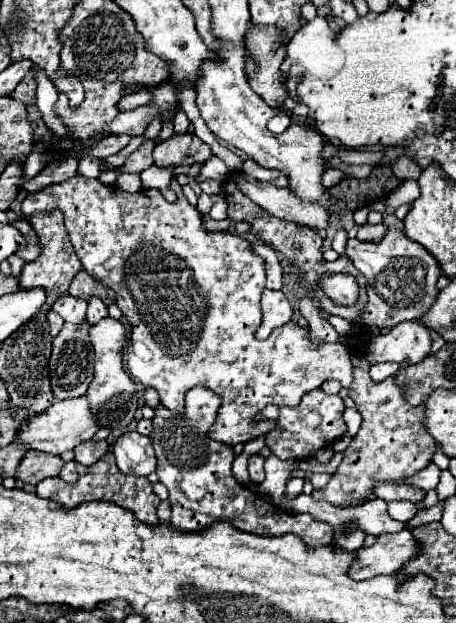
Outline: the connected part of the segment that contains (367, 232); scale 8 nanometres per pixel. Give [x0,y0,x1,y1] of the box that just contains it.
[356,223,384,241]

